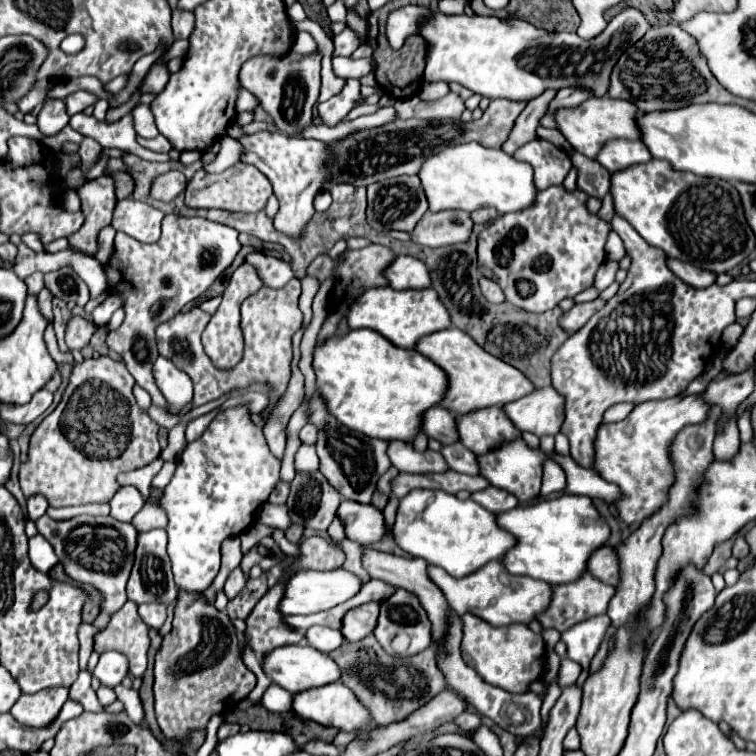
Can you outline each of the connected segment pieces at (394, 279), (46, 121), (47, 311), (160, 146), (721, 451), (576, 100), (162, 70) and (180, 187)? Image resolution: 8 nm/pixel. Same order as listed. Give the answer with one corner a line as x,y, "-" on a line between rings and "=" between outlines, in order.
413,256
395,258
395,262
387,268
387,278
389,286
395,290
421,290
431,286
431,274
427,274
427,264
=
47,100
43,104
43,110
37,116
37,126
45,136
59,134
69,122
69,116
65,112
63,100
=
41,290
37,296
37,304
41,314
45,316
45,320
51,324
53,322
53,312
51,312
51,292
49,290
=
137,136
137,138
139,138
139,144
143,148
149,148
153,152
169,152
171,150
169,142
163,136
155,136
155,138
141,138
141,136
=
733,418
733,420
725,426
723,434
719,434
719,436
715,438
715,444
713,444
715,458
717,458
717,460
729,460
729,458
735,458
739,446
741,446
741,442
739,442
739,430
737,430
735,418
=
563,88
555,94
555,98
549,102
547,114
555,114
555,110
563,110
563,108
575,108
581,102
585,102
587,98
591,98
589,90
575,90
575,88
=
157,64
145,78
143,86
141,86
141,92
155,92
159,94
165,84
167,84
167,78
169,78
169,72
167,72
167,66
165,64
=
171,170
171,172
155,176
155,180
151,182
151,188
149,188
149,196
153,200
171,202
185,190
185,184
187,184
187,178
179,170

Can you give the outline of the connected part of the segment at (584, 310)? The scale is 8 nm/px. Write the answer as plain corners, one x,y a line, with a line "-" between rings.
597,298
597,300
591,300
591,302
585,302
585,304
575,304
569,312
565,312
559,320
559,324
567,330
567,332
577,332
579,328
583,328
583,324
589,322
589,318
599,312
601,308
605,306
605,300
603,298

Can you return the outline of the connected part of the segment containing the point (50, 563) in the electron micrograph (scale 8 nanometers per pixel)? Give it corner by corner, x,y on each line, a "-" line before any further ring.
41,534
29,538
29,558
31,564
41,572
49,572
59,562
51,544

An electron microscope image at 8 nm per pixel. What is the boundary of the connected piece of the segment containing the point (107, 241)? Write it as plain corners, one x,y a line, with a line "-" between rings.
107,226
99,232
99,252
97,252
97,260
103,264
107,262
107,258
113,254
113,238
115,238
115,228
113,226

